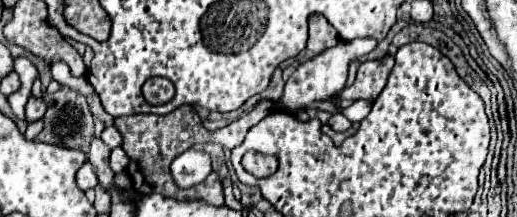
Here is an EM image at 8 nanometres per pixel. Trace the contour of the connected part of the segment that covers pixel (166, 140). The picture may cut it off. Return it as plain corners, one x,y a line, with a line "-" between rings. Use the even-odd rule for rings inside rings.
259,101
251,113
247,113
241,119
237,119
221,129
215,129
215,131
205,129
205,125
201,123
201,119
197,117
197,113
191,105
181,105
175,111
171,111
169,115
147,113
147,115
127,115
127,117
115,119
115,127
123,135
123,149
131,157
127,173
133,179
133,187
139,193
161,193
161,195
169,195
169,197
179,199
179,187
173,185
173,179
169,173
169,165
179,153
191,148
198,141
200,143
204,141
218,143
225,148
234,149
244,141
249,127
257,125
273,109
279,109
279,105
273,101
-
195,137
198,137
198,141

